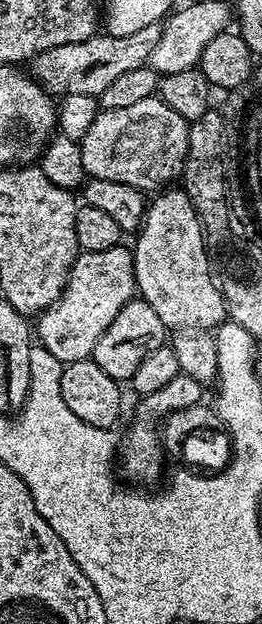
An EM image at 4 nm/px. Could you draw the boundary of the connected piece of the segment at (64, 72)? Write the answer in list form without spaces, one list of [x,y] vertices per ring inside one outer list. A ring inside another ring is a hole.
[[[151,23],[145,29],[138,30],[137,33],[130,35],[97,34],[86,38],[86,42],[70,42],[70,46],[54,46],[54,50],[46,50],[35,57],[35,75],[43,81],[48,91],[53,94],[86,94],[98,98],[102,94],[102,90],[106,90],[106,86],[112,85],[121,74],[126,74],[127,71],[143,68],[147,65],[148,58],[161,37],[162,28],[161,23]]]

